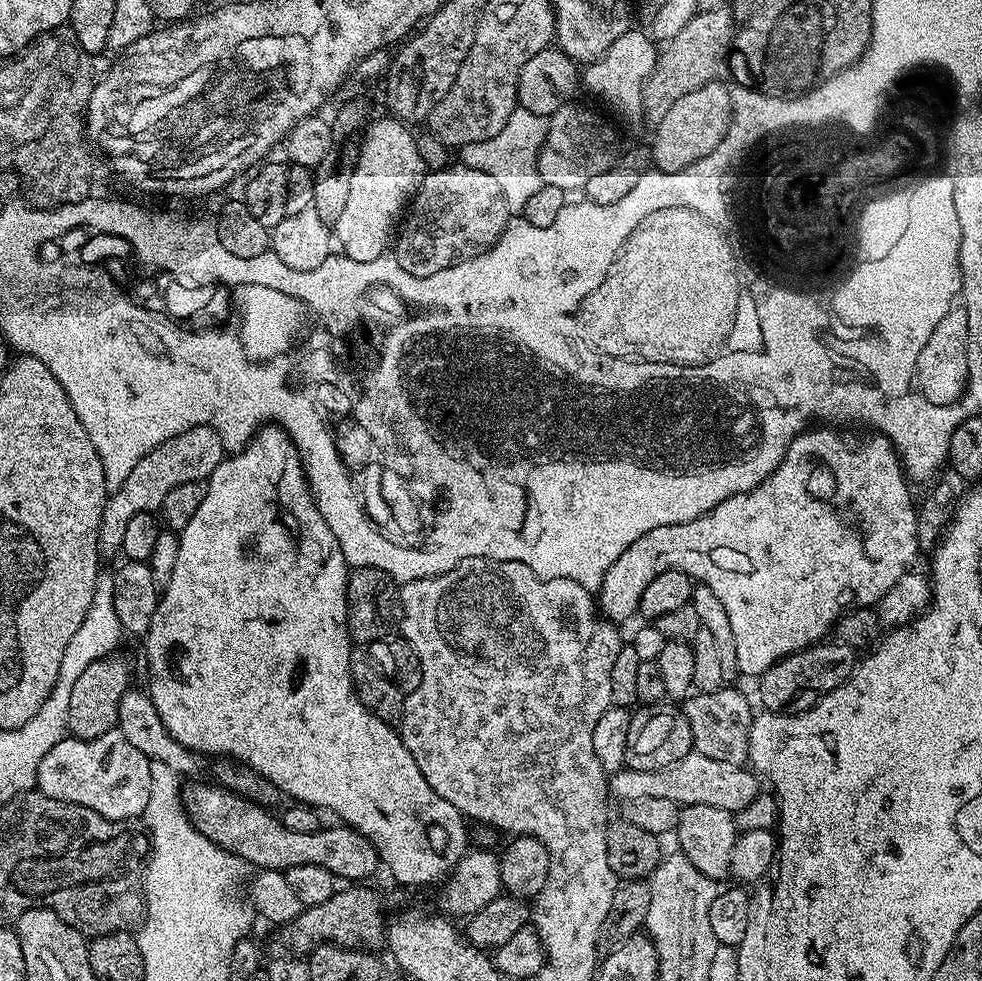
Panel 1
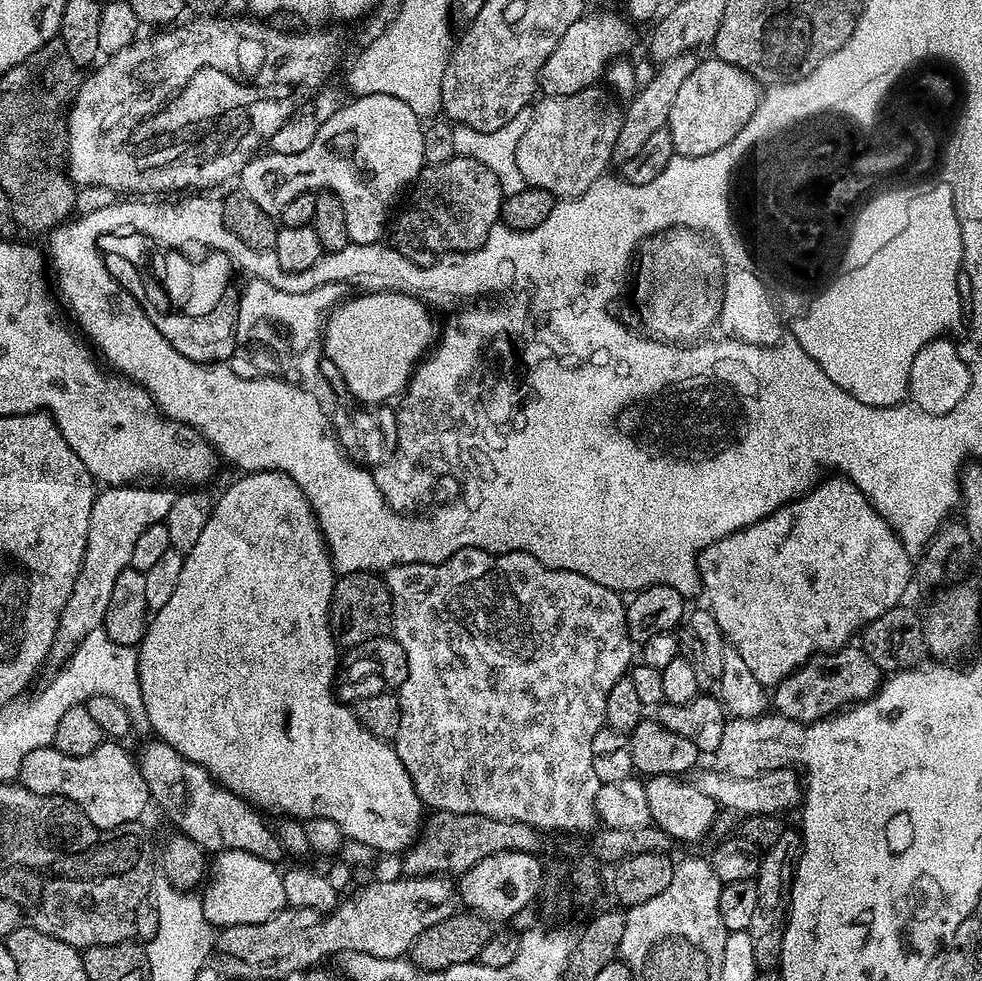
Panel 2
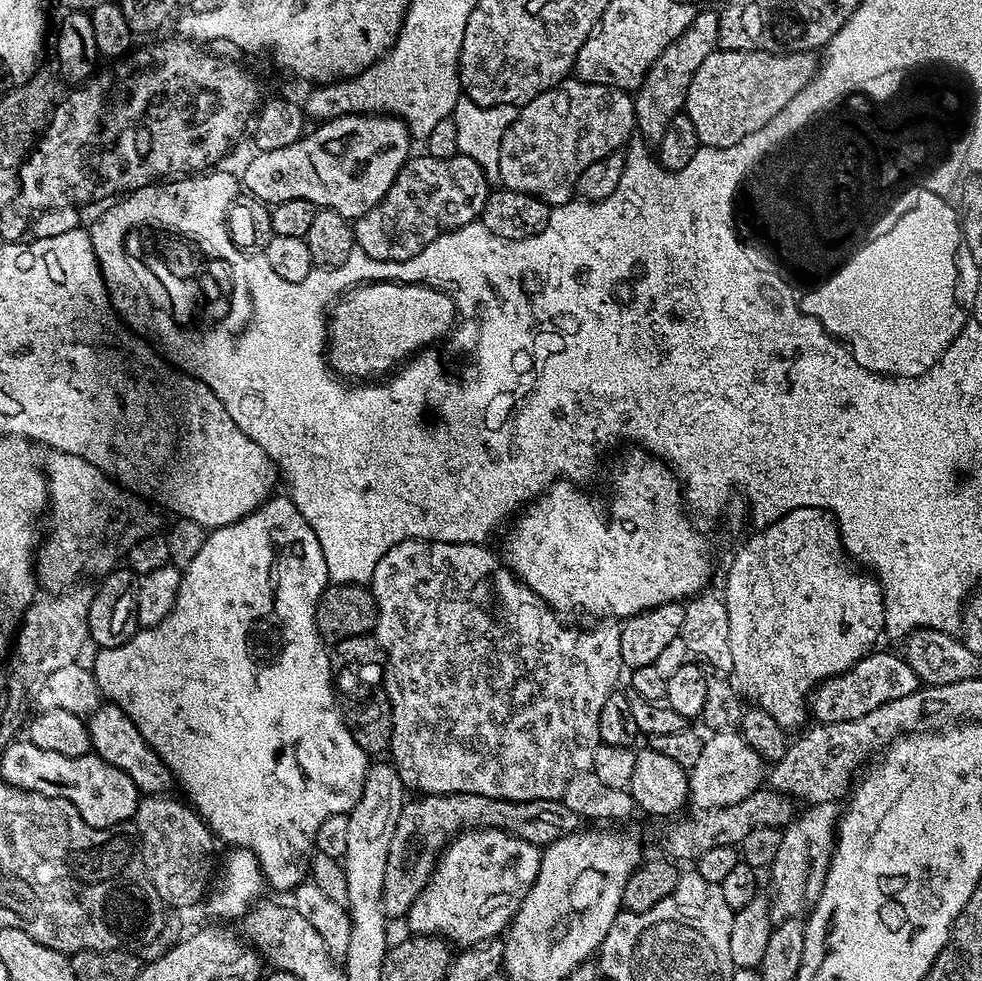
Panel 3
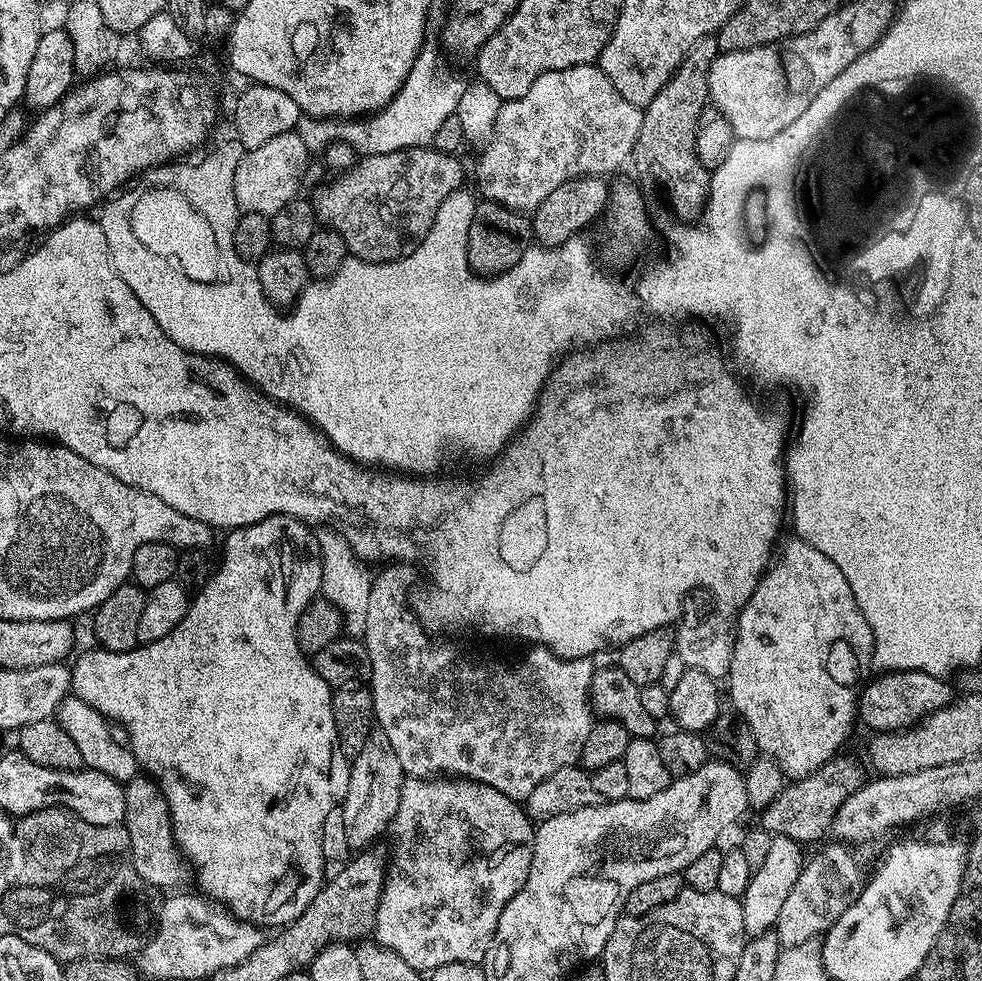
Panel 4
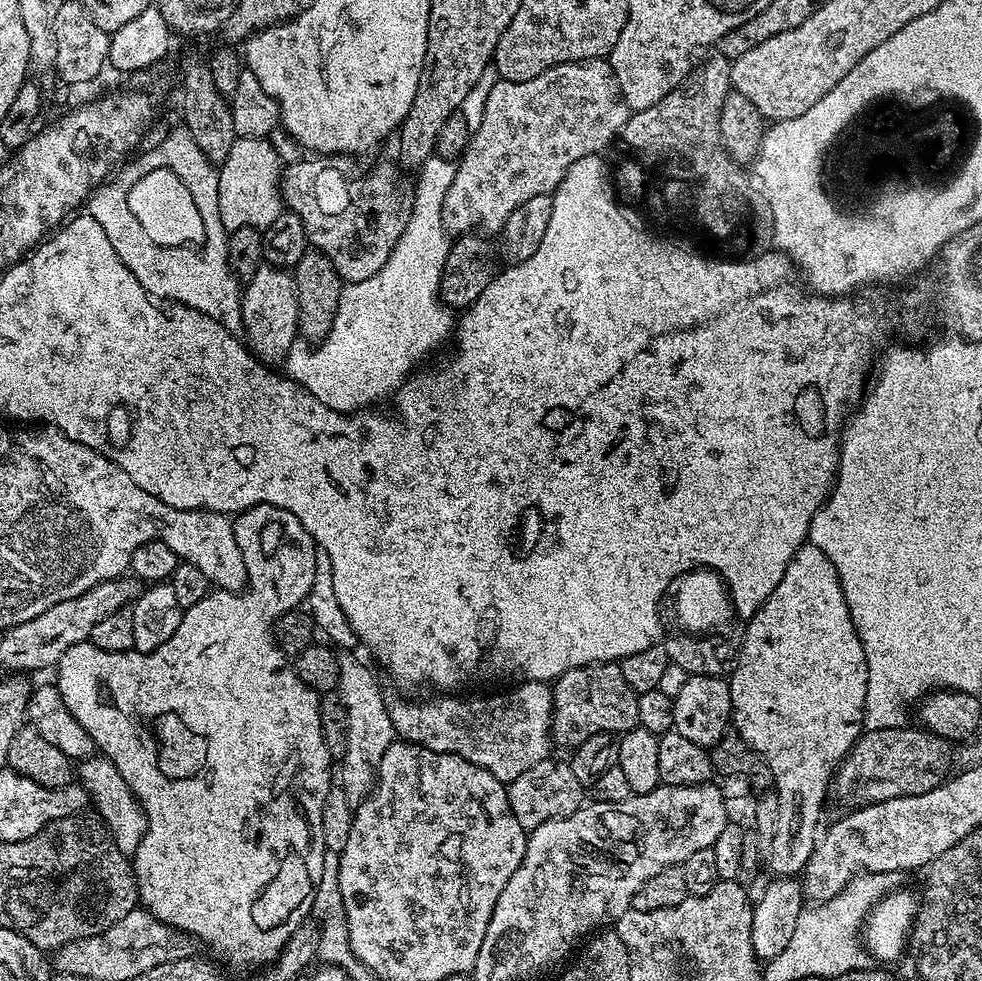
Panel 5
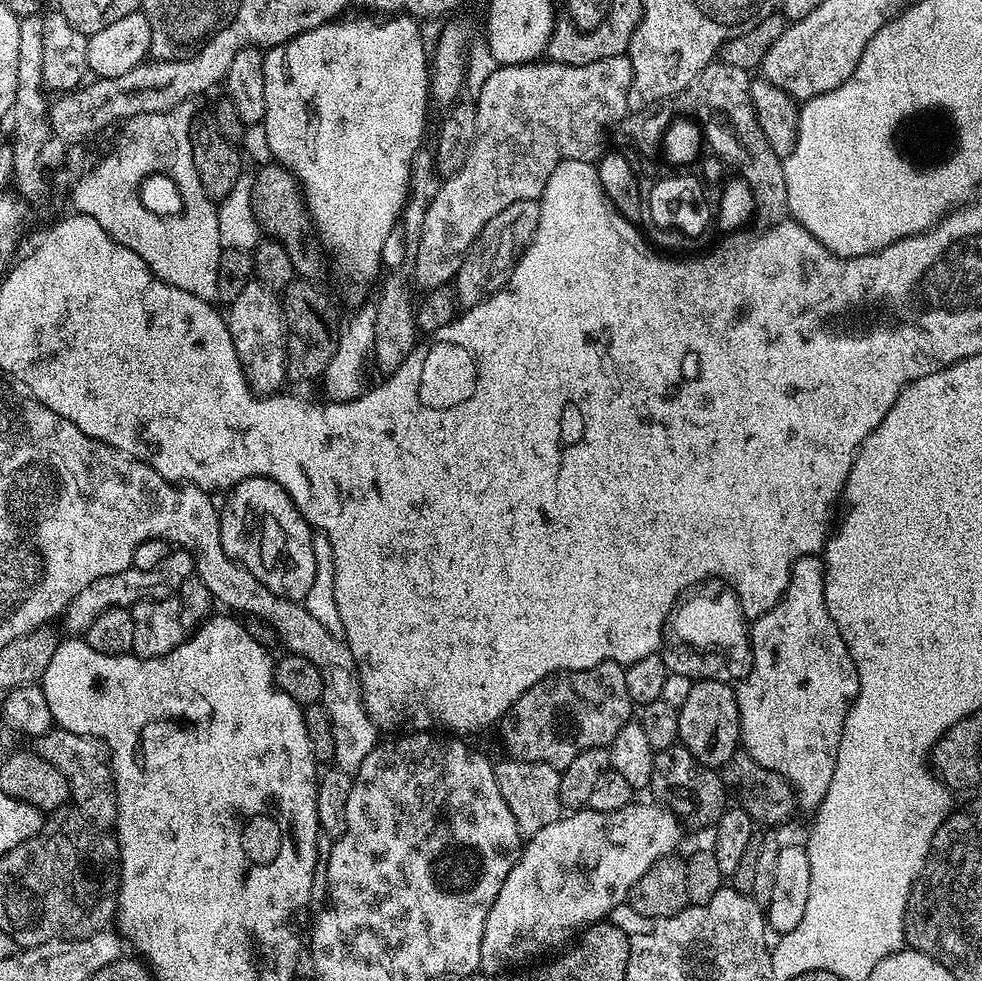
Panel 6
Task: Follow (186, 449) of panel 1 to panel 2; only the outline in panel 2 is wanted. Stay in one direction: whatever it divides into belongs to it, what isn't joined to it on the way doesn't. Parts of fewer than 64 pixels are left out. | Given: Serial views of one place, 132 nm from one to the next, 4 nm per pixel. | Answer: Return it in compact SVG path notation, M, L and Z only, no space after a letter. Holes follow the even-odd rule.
M139 483L108 486L97 491L96 501L90 510L90 530L86 534L84 561L74 582L74 590L60 615L56 640L52 644L53 661L67 660L82 637L103 625L114 582L118 574L131 565L134 546L142 530L164 521L166 514L170 514L170 506L174 506L176 495L168 486L141 486Z

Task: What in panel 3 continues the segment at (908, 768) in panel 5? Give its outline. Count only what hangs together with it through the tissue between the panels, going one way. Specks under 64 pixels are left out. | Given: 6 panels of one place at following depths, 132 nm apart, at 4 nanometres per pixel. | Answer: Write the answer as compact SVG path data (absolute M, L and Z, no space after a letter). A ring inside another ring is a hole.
M752 790L749 796L741 800L726 802L720 808L711 808L705 812L697 811L696 816L688 816L685 820L677 819L660 836L660 848L665 857L673 861L688 860L694 862L702 858L702 854L714 850L714 846L739 846L742 838L750 834L758 826L770 826L781 830L788 827L797 815L798 808L791 796L784 796L780 792Z

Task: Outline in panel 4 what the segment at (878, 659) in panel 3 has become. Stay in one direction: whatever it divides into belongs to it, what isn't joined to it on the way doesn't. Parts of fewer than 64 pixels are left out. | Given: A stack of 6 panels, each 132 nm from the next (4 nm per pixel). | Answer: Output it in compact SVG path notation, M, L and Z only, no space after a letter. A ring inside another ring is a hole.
M901 668L884 670L876 675L880 676L872 681L869 679L858 692L859 723L873 728L871 731L876 734L911 727L917 720L944 708L954 699L953 685L942 676Z

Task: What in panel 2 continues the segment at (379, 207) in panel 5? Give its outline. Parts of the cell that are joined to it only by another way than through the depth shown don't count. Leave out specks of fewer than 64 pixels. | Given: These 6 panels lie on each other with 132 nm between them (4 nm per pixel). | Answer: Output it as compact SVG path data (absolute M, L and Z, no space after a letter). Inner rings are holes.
M453 156L451 160L425 166L411 185L412 197L390 228L391 247L415 264L436 263L449 252L469 252L481 248L490 230L500 220L504 192L498 178L482 162L470 157Z

